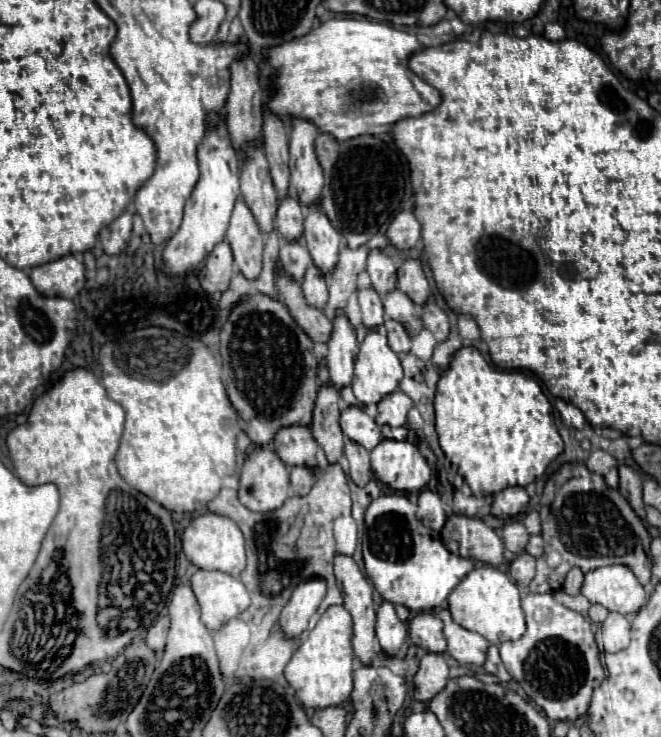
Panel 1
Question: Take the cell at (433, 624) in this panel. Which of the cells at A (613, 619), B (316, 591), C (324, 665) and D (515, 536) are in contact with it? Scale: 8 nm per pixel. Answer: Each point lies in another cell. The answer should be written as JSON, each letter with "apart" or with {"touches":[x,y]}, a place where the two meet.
{"A":"apart","B":"apart","C":"apart","D":"apart"}

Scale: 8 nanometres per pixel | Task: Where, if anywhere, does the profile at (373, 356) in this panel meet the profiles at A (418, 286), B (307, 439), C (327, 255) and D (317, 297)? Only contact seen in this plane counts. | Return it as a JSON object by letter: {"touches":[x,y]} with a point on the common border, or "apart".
{"A":"apart","B":"apart","C":"apart","D":"apart"}

